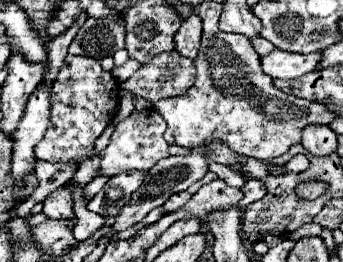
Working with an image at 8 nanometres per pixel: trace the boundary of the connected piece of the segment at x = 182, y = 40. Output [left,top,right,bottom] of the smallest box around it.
[176,16,202,58]

